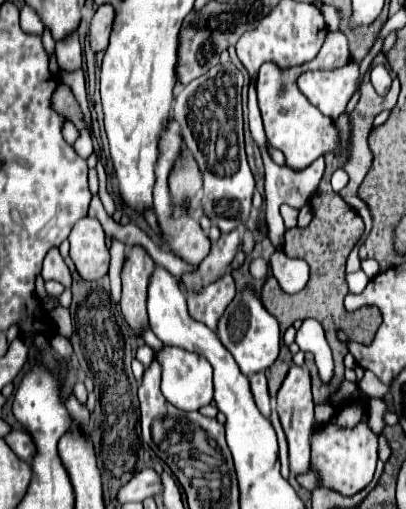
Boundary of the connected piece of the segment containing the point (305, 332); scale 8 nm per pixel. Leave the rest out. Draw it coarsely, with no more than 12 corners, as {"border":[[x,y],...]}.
{"border":[[311,318],[297,330],[301,351],[315,355],[321,383],[333,379],[333,359],[321,324]]}

